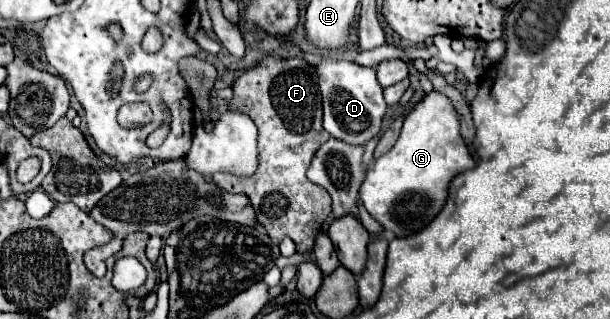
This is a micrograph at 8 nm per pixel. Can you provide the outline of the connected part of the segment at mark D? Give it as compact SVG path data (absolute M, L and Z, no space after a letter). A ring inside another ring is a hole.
M324 58L316 68L324 100L324 122L322 122L324 130L330 136L352 146L364 146L370 138L378 136L388 104L384 102L382 86L376 80L376 70L362 68L348 60L332 60L332 58Z

